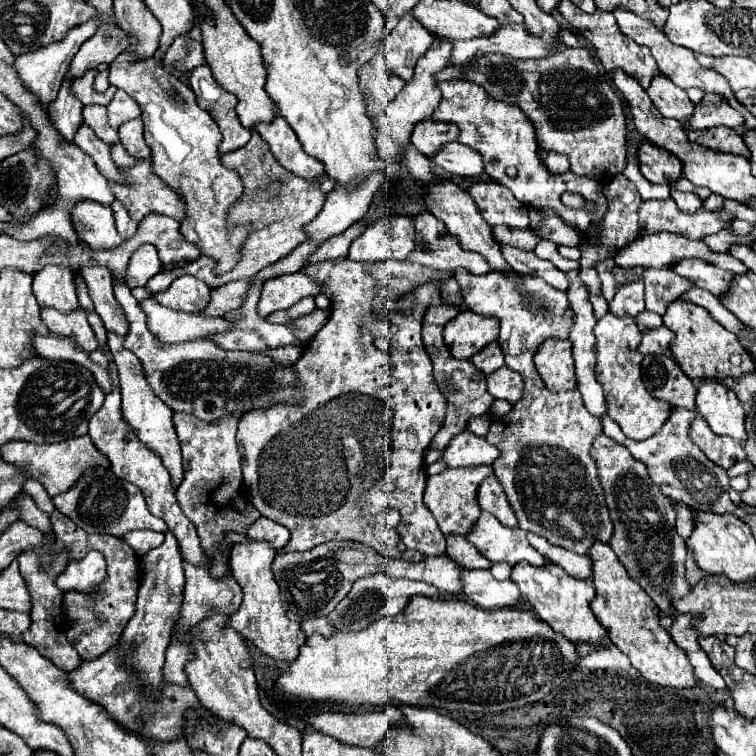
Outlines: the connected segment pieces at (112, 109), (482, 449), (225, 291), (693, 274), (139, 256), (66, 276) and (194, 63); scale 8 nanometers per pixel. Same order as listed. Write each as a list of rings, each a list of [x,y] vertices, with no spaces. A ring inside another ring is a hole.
[[[116,90],[114,100],[108,104],[108,120],[110,126],[118,130],[120,124],[138,118],[140,116],[140,108],[136,104],[136,100],[132,100],[124,90]]]
[[[464,430],[464,434],[458,434],[456,438],[452,438],[452,442],[446,446],[440,460],[448,468],[460,468],[460,466],[492,464],[496,458],[498,458],[496,446],[492,446],[484,438]]]
[[[236,280],[236,282],[224,284],[220,288],[214,288],[212,298],[208,302],[208,310],[200,310],[200,316],[222,318],[226,312],[240,306],[248,286],[250,286],[250,280]]]
[[[682,260],[674,266],[674,272],[678,272],[680,276],[692,280],[698,288],[704,288],[704,290],[710,290],[714,296],[720,296],[728,290],[730,286],[730,280],[734,278],[732,272],[726,272],[726,270],[720,270],[716,266],[710,266],[706,264],[704,260]]]
[[[144,244],[140,246],[132,258],[128,260],[128,266],[126,266],[126,276],[124,276],[124,282],[126,286],[130,288],[136,288],[136,286],[146,286],[146,282],[156,276],[158,272],[162,270],[162,262],[158,258],[158,252],[152,244]]]
[[[46,266],[34,274],[32,290],[42,308],[64,310],[64,314],[80,308],[72,272],[64,266]]]
[[[188,34],[178,36],[172,46],[168,48],[162,64],[170,70],[176,68],[180,72],[190,72],[194,68],[198,68],[200,64],[204,64],[204,50],[202,44],[194,38],[190,38]]]

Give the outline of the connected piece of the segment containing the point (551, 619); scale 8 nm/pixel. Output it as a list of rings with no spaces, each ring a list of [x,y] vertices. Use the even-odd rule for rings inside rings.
[[[520,562],[512,568],[512,580],[520,588],[520,592],[528,598],[534,612],[544,622],[548,622],[554,628],[554,632],[570,638],[576,644],[582,644],[582,642],[604,644],[602,636],[606,636],[608,630],[602,624],[598,624],[596,616],[590,610],[588,602],[594,598],[594,586],[590,582],[580,582],[578,578],[564,574],[564,570],[560,570],[560,566],[552,562],[546,562],[540,568],[528,562]]]

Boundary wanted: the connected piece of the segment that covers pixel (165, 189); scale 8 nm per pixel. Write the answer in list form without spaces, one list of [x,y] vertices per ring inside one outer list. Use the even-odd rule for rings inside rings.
[[[138,160],[134,168],[120,170],[124,170],[128,178],[132,178],[132,186],[120,186],[118,182],[112,182],[112,192],[126,206],[128,214],[132,208],[132,212],[140,212],[140,216],[158,212],[172,216],[174,220],[184,218],[182,198],[170,186],[166,186],[156,174],[152,174],[150,160]]]

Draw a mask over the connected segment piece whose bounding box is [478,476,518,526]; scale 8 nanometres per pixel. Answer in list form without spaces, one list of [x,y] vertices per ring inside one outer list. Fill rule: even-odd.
[[[488,476],[480,488],[478,488],[478,504],[482,510],[496,516],[504,526],[516,526],[516,516],[512,514],[512,508],[508,506],[506,494],[500,486],[500,482],[494,476]]]

